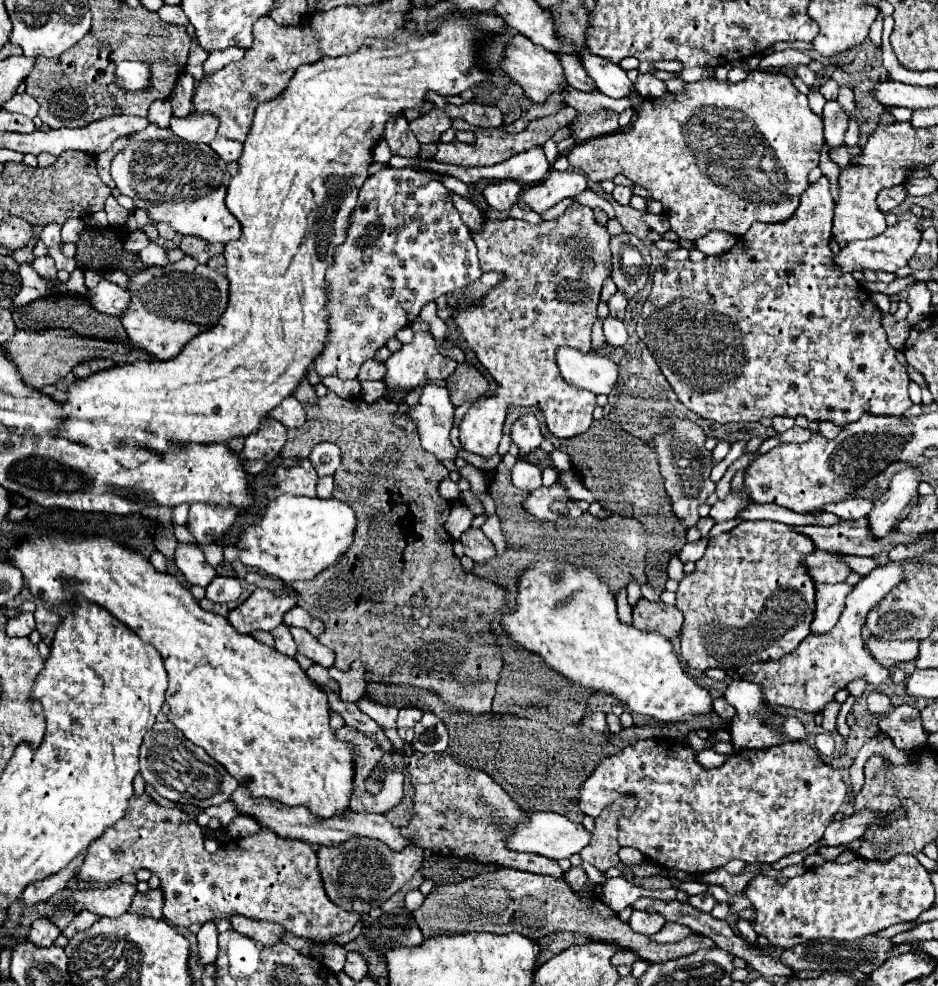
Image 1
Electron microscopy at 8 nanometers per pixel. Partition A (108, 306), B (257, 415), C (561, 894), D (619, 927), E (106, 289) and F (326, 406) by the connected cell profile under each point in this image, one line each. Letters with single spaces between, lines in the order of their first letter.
A E
B
C D
F

